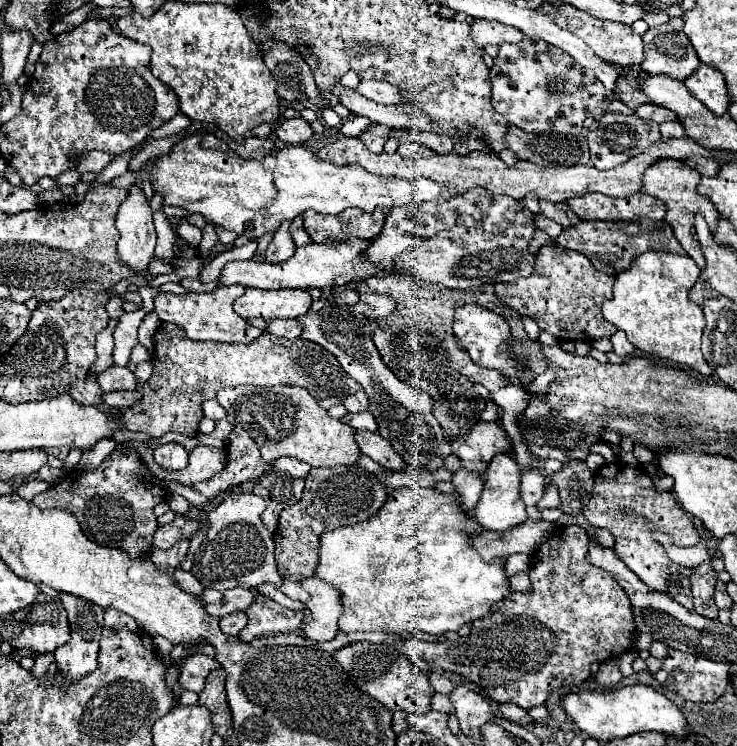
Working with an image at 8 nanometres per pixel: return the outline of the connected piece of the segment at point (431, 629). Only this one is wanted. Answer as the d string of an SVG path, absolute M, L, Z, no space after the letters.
M408 486L408 488L400 488L396 492L390 492L386 504L370 520L358 522L354 526L342 526L342 528L336 528L334 532L322 534L320 560L318 560L316 576L330 582L332 586L336 586L340 590L340 594L342 594L344 614L342 614L342 618L338 622L340 630L342 632L388 632L388 634L398 634L398 636L406 636L406 634L412 634L412 632L424 632L424 634L442 636L444 632L450 632L450 630L456 632L464 624L472 624L474 620L488 616L494 610L494 606L504 606L504 598L510 594L510 576L506 574L506 568L504 568L506 560L494 558L492 562L486 562L482 556L478 556L476 548L472 546L472 538L480 536L482 530L484 528L476 522L476 518L460 508L456 494L444 494L444 492L438 492L436 488Z

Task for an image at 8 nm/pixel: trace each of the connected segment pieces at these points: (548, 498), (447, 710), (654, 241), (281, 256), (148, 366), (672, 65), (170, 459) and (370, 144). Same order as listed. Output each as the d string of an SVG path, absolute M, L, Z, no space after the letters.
M554 482L548 484L546 494L542 496L542 502L538 502L538 508L552 508L552 506L560 506L560 498L558 498L558 490Z
M434 694L432 696L432 710L438 710L438 712L444 712L444 714L452 714L452 702L448 700L448 696L444 694Z
M636 218L636 222L616 222L616 220L604 220L604 222L578 222L574 226L568 226L562 230L560 236L556 236L556 244L568 250L582 252L586 258L590 258L600 270L618 274L630 262L648 250L664 250L664 252L680 252L684 254L682 246L672 234L672 228L664 220L648 220L648 218Z
M282 222L280 224L280 230L274 232L274 238L266 250L266 260L268 262L284 262L288 260L292 254L294 254L294 242L290 238L290 232L288 232L288 226L290 222Z
M148 358L146 362L140 362L140 364L136 366L136 372L134 372L134 376L136 376L138 380L142 380L142 382L150 380L152 374L154 374L154 362L152 362L152 358Z
M670 24L654 26L642 38L644 62L640 66L648 74L670 74L676 80L684 80L700 66L690 40Z
M170 442L154 450L156 462L166 470L182 470L188 464L188 452L182 444Z
M372 124L368 130L364 130L360 136L358 136L366 148L374 154L380 154L386 140L388 140L388 128L386 126L380 126L380 124Z

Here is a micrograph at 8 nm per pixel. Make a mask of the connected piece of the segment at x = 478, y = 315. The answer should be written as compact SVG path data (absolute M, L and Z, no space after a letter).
M464 304L464 306L456 308L454 334L462 340L466 352L470 354L474 364L478 364L482 368L498 370L502 376L508 378L510 384L528 390L528 384L520 380L522 372L528 368L528 362L524 358L516 356L514 344L512 344L514 336L512 336L512 330L508 326L508 320L502 314L498 314L494 310L488 310L484 306L478 306L478 304Z

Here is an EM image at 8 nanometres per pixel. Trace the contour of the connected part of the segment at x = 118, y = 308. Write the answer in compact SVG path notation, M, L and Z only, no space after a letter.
M110 294L110 300L108 300L108 304L106 304L106 312L108 312L108 316L110 316L112 320L120 320L120 316L124 314L124 308L122 308L124 302L126 302L126 300L124 300L122 294Z

